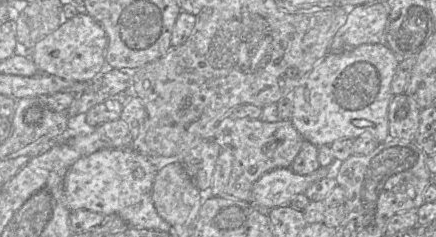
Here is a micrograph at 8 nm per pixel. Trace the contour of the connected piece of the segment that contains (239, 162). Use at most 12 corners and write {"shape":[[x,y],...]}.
{"shape":[[224,117],[226,196],[251,202],[265,173],[291,167],[306,142],[291,120]]}

